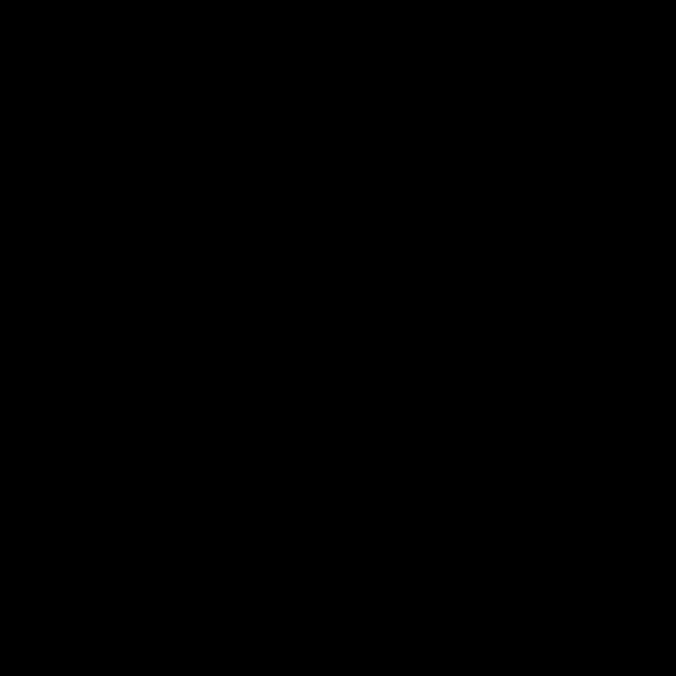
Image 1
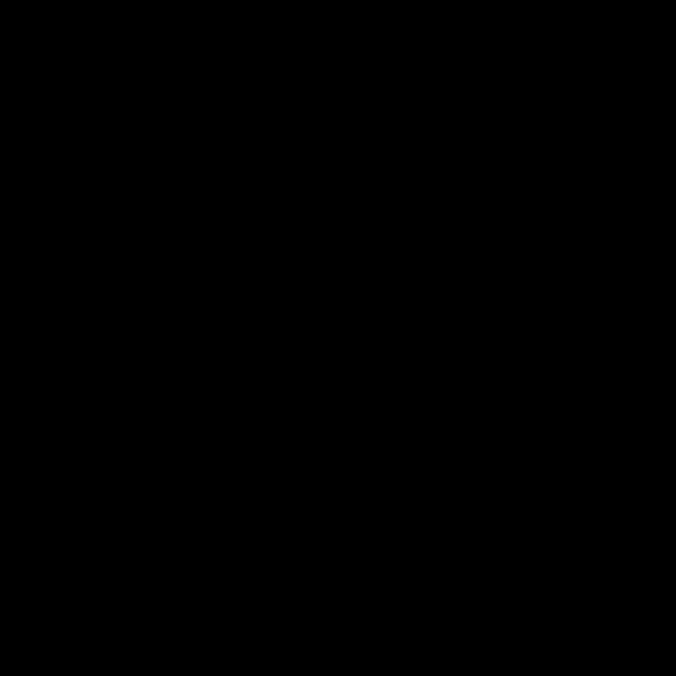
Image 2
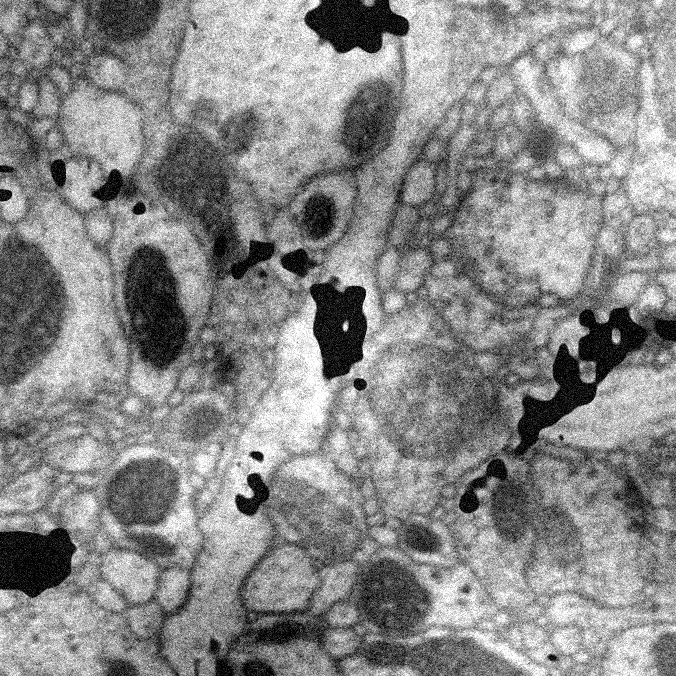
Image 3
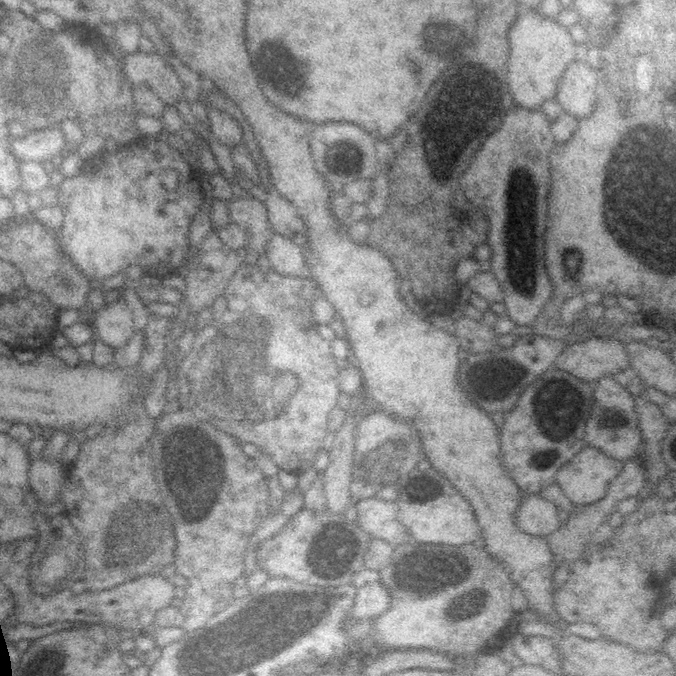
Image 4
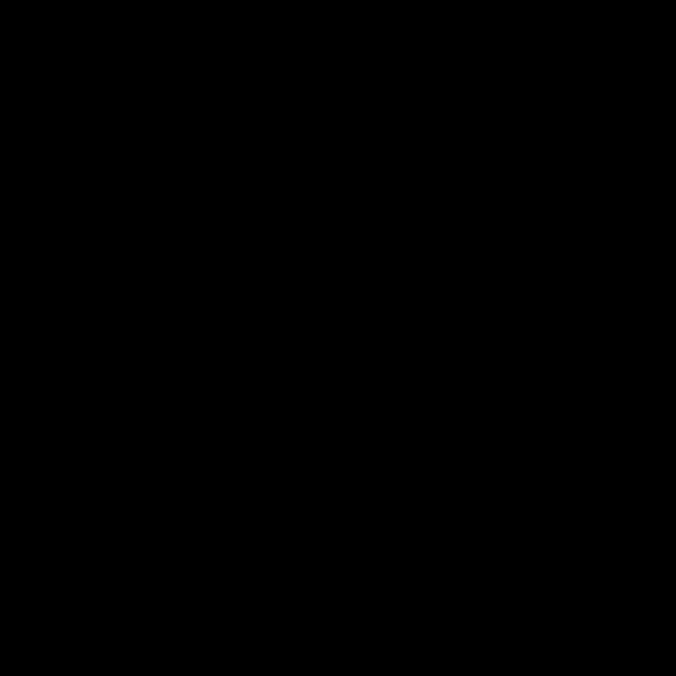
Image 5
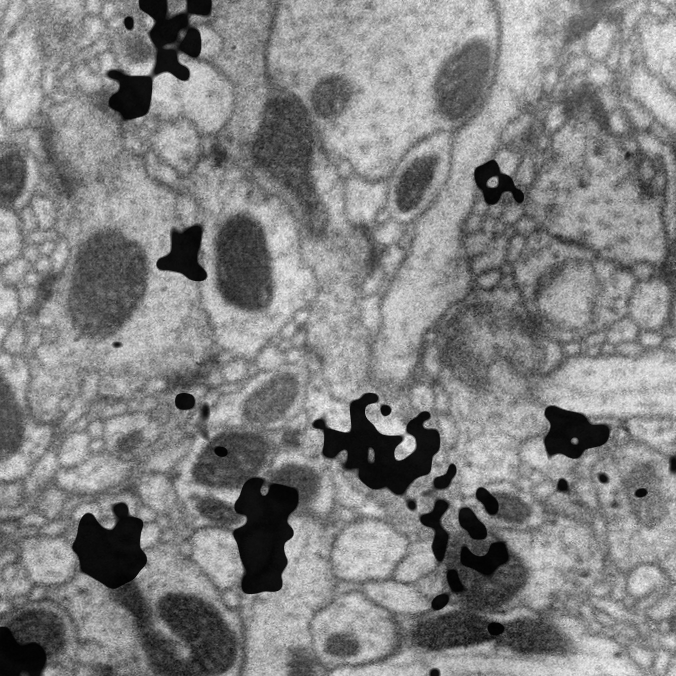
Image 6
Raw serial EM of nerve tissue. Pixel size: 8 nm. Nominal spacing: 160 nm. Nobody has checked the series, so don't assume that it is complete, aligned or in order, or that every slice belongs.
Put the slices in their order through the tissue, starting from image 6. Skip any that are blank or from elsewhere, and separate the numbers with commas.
6, 3, 4

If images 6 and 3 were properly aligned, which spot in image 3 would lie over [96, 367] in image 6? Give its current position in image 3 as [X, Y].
[3, 402]

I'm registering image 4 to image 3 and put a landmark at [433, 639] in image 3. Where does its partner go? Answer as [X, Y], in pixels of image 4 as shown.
[303, 599]

